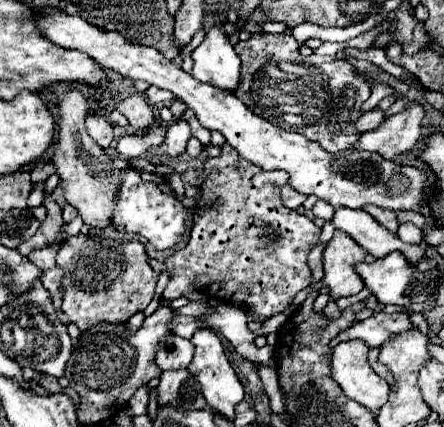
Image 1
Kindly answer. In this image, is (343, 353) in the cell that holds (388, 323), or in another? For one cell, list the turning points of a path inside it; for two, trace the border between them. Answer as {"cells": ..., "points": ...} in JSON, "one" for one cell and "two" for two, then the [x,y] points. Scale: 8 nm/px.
{"cells":"two","points":[[333,349],[338,344],[340,344],[340,342],[357,339],[362,339],[368,346],[371,346],[372,348]]}

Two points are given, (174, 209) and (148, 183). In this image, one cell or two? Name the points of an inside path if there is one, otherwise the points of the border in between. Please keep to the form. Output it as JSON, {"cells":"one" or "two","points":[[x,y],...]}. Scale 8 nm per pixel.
{"cells":"one","points":[[162,197]]}

